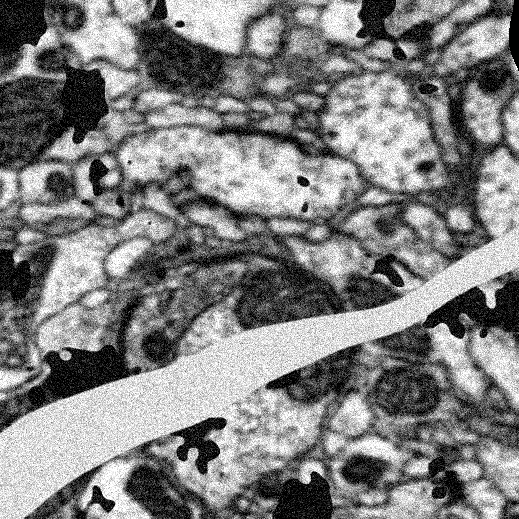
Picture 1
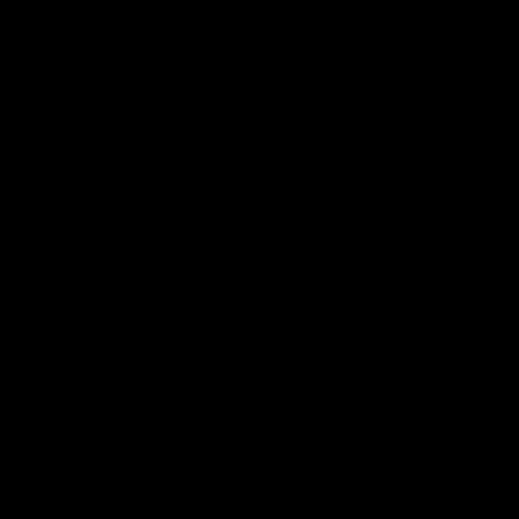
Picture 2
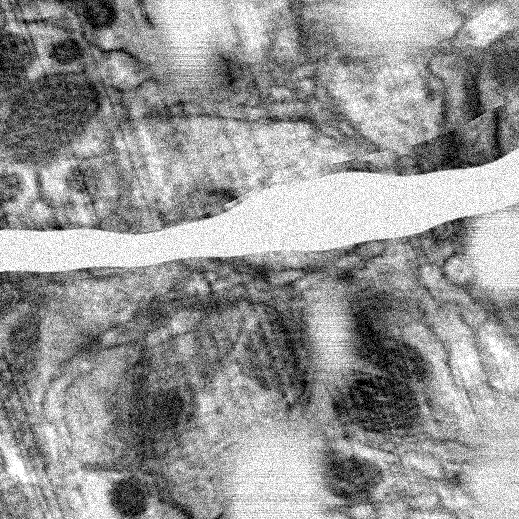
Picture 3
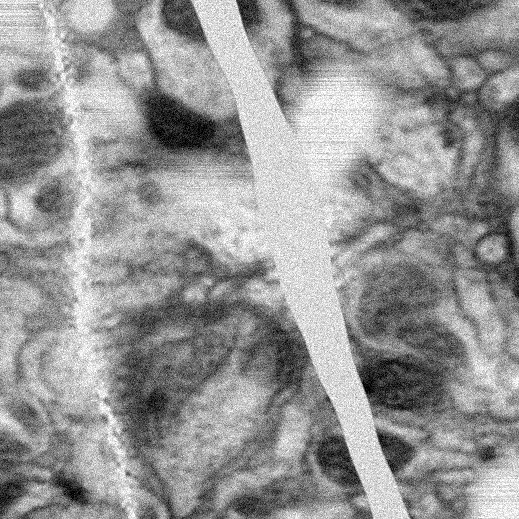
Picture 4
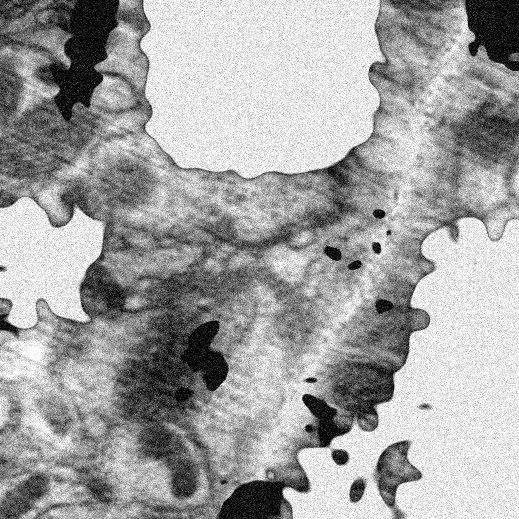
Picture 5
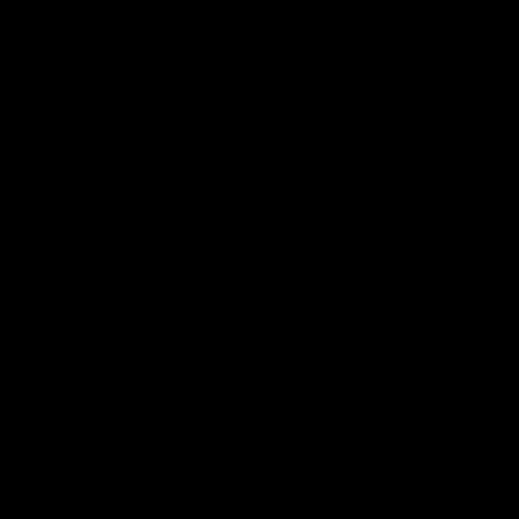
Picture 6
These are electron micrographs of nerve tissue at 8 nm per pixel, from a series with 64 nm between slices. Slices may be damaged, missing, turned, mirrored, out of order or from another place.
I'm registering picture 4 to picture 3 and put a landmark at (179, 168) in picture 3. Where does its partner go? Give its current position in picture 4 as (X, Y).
(151, 217)

